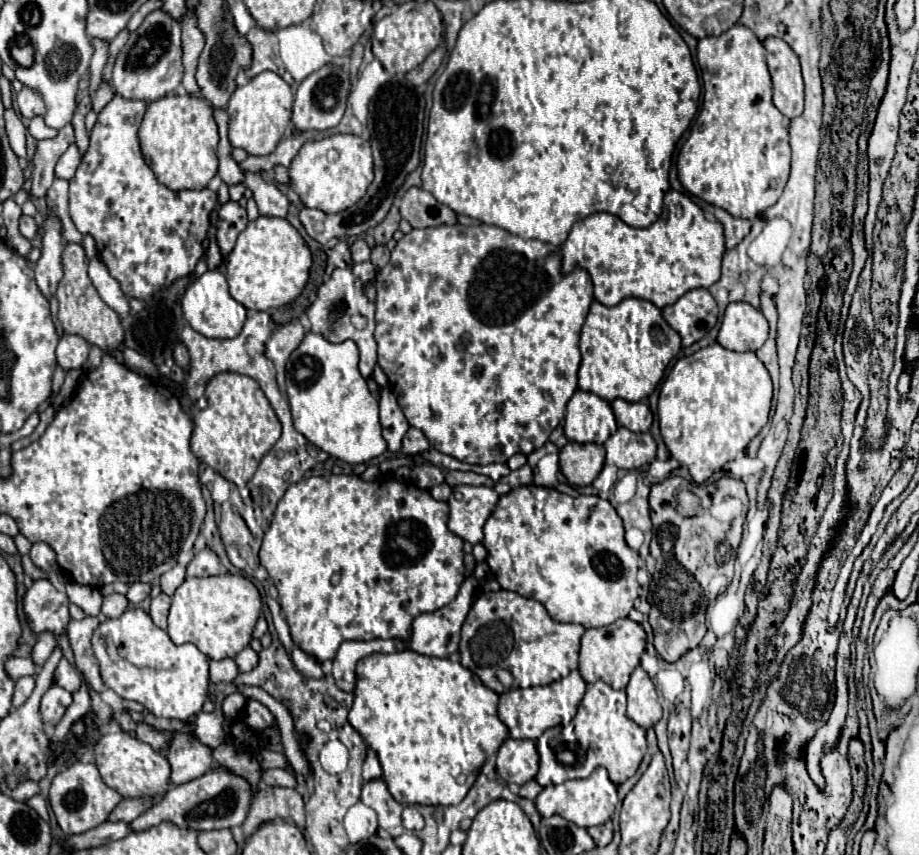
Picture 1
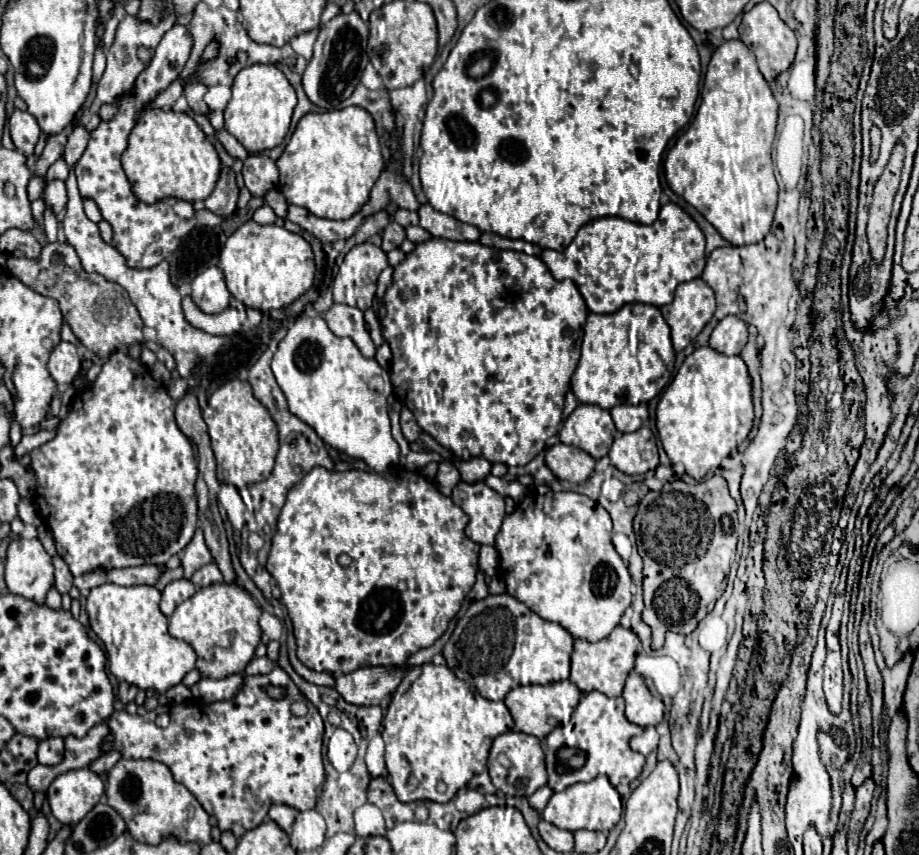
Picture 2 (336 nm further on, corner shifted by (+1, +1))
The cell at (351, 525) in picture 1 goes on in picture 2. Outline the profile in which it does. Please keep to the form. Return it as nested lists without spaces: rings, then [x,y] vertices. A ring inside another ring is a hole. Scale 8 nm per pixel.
[[[312,468],[288,494],[286,504],[278,516],[278,528],[272,538],[272,548],[268,554],[268,572],[272,574],[274,568],[274,578],[278,582],[278,588],[282,592],[282,604],[286,606],[292,626],[294,626],[294,636],[298,644],[298,660],[306,664],[308,668],[316,672],[354,672],[356,668],[364,668],[364,664],[376,664],[376,666],[392,666],[392,668],[402,668],[408,670],[408,658],[422,650],[430,648],[448,628],[450,620],[458,614],[464,598],[468,596],[470,588],[474,586],[476,572],[478,572],[478,552],[480,544],[472,542],[464,528],[468,524],[468,514],[456,506],[448,496],[444,496],[432,482],[422,478],[418,472],[408,472],[406,468],[392,468],[386,472],[366,472],[366,470],[348,470],[348,472],[334,472],[326,468]],[[348,554],[352,558],[350,566],[340,566],[338,556]],[[398,582],[406,582],[406,590],[398,590]]]

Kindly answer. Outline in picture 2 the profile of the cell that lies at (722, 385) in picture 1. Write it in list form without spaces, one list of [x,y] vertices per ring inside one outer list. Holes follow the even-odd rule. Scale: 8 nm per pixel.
[[[702,346],[686,356],[674,380],[662,392],[656,408],[660,442],[677,476],[688,474],[702,480],[710,470],[744,442],[752,430],[752,382],[740,356],[726,356]]]

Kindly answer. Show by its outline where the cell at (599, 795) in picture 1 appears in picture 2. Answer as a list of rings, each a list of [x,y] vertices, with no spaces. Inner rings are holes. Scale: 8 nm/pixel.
[[[596,776],[594,780],[590,782],[584,782],[584,784],[574,784],[562,792],[556,792],[546,810],[544,810],[544,820],[558,826],[558,828],[564,828],[564,830],[570,830],[570,832],[576,832],[580,828],[584,830],[600,830],[600,832],[608,832],[612,830],[622,818],[622,802],[620,802],[620,794],[616,792],[616,788],[608,782],[608,776]]]

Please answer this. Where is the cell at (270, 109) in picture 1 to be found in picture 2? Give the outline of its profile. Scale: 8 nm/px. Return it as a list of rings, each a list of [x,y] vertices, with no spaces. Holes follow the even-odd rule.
[[[252,64],[236,74],[232,84],[232,98],[224,110],[226,130],[250,152],[258,154],[278,146],[290,128],[292,110],[296,106],[296,92],[288,78],[270,64]]]

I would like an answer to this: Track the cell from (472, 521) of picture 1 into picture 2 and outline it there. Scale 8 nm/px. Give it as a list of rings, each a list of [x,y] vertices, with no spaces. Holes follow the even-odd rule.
[[[460,482],[452,490],[452,502],[458,504],[470,516],[466,534],[476,544],[492,546],[506,516],[504,498],[492,488],[488,488],[484,482],[476,484]]]

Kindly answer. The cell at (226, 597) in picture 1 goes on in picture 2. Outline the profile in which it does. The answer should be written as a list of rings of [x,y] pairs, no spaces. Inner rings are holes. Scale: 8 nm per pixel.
[[[210,584],[200,588],[192,598],[184,600],[168,618],[170,634],[188,642],[198,654],[196,670],[204,678],[228,678],[242,674],[246,664],[254,658],[254,650],[260,644],[262,630],[258,626],[260,606],[238,584]]]

